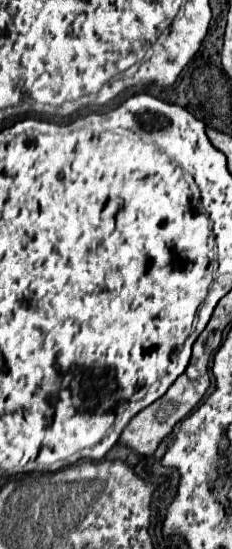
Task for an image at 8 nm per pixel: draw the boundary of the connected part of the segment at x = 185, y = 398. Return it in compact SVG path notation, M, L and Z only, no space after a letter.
M193 356L185 374L181 374L181 378L177 378L177 382L167 390L165 398L153 402L153 406L147 406L141 414L137 414L137 418L133 418L133 422L129 422L129 426L123 430L123 434L119 438L119 444L127 446L139 454L151 456L157 450L159 442L173 430L173 426L177 422L181 422L201 402L209 384L211 384L211 380L209 380L209 356Z

